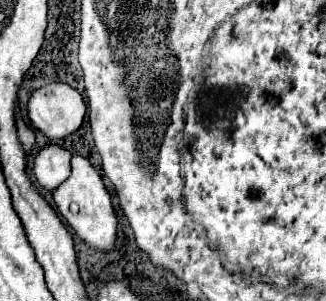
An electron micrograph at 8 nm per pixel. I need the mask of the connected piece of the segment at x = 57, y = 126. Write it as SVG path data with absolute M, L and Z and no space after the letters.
M52 82L36 90L28 102L32 126L50 140L62 140L76 132L86 114L86 104L78 90L64 82Z

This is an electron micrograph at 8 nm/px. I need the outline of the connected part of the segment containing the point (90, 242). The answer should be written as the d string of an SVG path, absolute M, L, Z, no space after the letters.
M72 156L72 174L70 178L60 184L60 188L54 192L54 202L58 214L68 222L68 226L76 232L76 236L86 242L86 246L98 250L100 254L108 254L116 246L116 230L118 230L118 218L112 206L112 198L102 184L102 178L98 170L90 164L90 160L82 156Z

